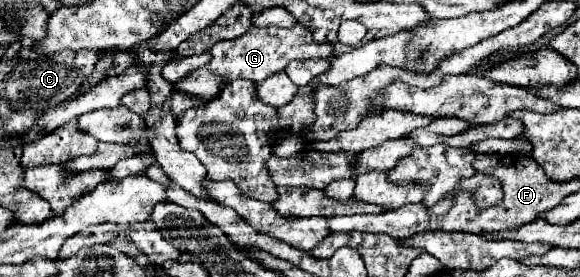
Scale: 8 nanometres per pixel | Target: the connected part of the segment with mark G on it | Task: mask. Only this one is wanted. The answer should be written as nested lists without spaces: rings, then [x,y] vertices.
[[[295,23],[289,29],[283,27],[249,27],[241,39],[229,39],[225,43],[217,43],[211,47],[211,61],[197,71],[191,71],[185,79],[173,85],[175,91],[187,93],[191,97],[211,101],[219,95],[223,83],[231,83],[233,79],[249,79],[259,83],[273,73],[279,73],[293,59],[325,59],[333,55],[333,47],[329,43],[317,43],[313,35],[309,35],[309,27]]]

